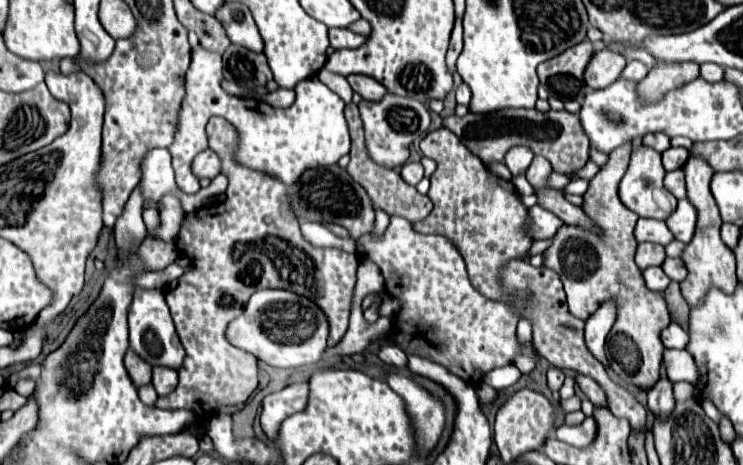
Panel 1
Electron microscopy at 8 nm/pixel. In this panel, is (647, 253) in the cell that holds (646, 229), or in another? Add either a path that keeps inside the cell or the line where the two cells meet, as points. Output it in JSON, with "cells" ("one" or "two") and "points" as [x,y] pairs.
{"cells":"two","points":[[637,243],[653,242],[656,244],[661,244],[663,247],[665,247]]}

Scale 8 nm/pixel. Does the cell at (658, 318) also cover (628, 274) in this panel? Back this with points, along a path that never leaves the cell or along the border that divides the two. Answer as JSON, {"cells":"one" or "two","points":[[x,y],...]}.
{"cells":"one","points":[[653,318]]}

